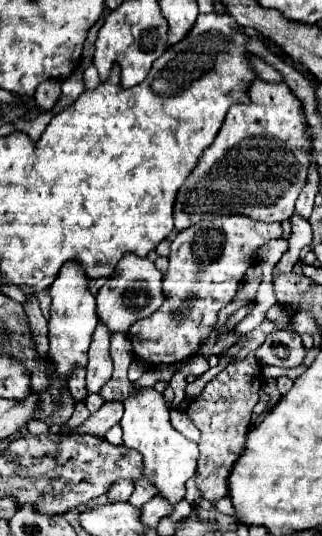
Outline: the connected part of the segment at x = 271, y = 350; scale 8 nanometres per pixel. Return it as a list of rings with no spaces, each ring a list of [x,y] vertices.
[[[279,330],[267,336],[265,344],[255,350],[255,356],[261,364],[273,364],[281,368],[297,368],[305,360],[305,348],[301,338],[295,332]]]

